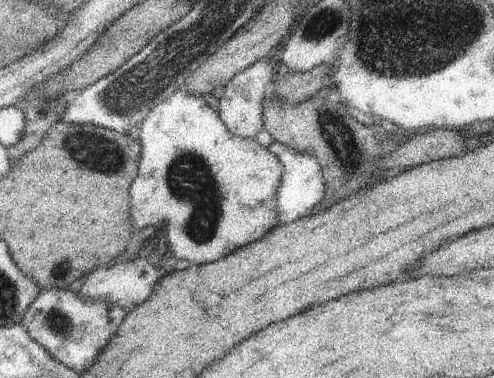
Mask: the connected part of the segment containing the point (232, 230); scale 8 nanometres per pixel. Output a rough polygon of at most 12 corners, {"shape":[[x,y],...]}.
{"shape":[[178,88],[136,134],[137,229],[213,263],[279,224],[284,165]]}

